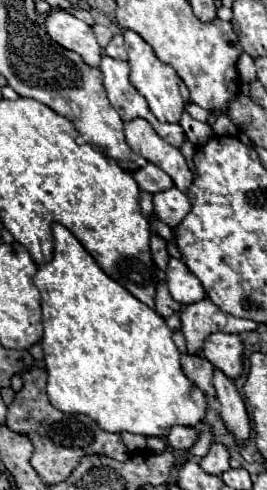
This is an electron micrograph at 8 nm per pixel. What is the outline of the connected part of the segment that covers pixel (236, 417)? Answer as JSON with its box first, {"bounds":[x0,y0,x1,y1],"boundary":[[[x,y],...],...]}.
{"bounds":[214,368,250,442],"boundary":[[[214,368],[214,388],[216,388],[216,396],[222,404],[220,416],[226,424],[226,428],[240,442],[244,442],[250,436],[250,422],[248,422],[248,414],[246,414],[240,392],[236,390],[234,382],[228,376],[224,376],[224,372],[220,372],[218,368]]]}

